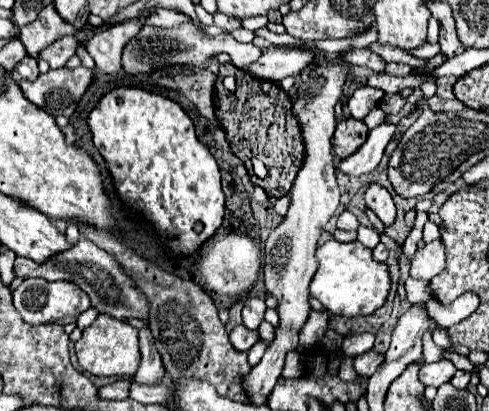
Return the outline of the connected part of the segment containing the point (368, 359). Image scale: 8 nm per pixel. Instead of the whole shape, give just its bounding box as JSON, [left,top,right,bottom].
[353,350,383,378]

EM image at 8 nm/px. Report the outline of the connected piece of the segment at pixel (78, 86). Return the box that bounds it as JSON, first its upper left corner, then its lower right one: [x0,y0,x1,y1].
[17,66,95,118]

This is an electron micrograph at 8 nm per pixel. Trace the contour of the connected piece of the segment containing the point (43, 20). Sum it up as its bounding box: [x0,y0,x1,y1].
[19,4,75,56]

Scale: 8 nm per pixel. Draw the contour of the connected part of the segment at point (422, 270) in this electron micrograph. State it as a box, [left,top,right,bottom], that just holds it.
[411,240,445,280]

